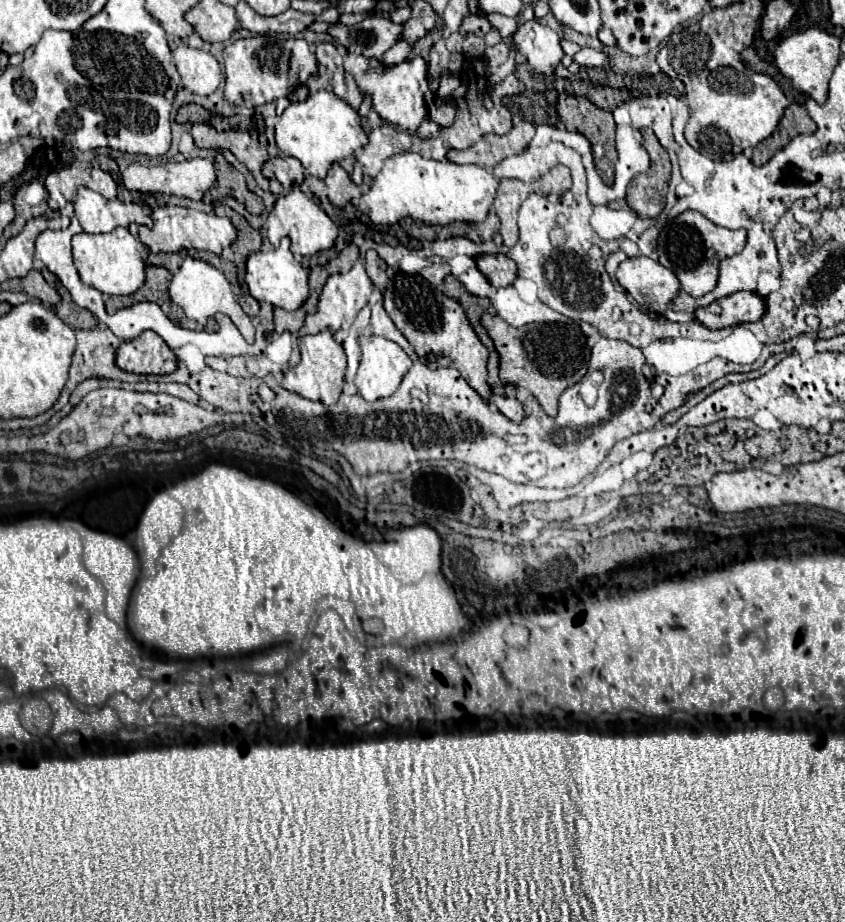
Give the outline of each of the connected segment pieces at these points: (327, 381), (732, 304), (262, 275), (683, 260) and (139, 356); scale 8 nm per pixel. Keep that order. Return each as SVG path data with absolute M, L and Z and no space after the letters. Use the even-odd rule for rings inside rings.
M326 328L318 334L302 336L298 340L298 346L300 346L300 362L284 374L282 386L290 392L300 394L302 398L320 400L326 406L336 404L342 394L344 372L346 372L346 354L344 354L342 344L338 344L334 340L334 332L330 328Z
M736 292L714 300L704 308L694 310L694 318L710 330L730 328L744 322L756 322L762 318L766 306L764 300L754 292Z
M274 208L268 214L261 233L264 241L260 250L254 252L254 254L250 254L248 260L246 260L246 284L248 284L248 290L250 290L250 294L258 302L268 302L268 304L280 306L284 310L296 310L308 298L308 274L302 268L302 264L294 258L294 254L290 252L290 240L286 236L286 230L284 230L280 218L274 214ZM270 222L276 222L278 228L282 228L282 238L280 238L278 246L274 246L270 242L270 238L268 238L268 226L270 226Z
M686 210L662 226L656 252L658 262L676 274L676 278L682 284L682 290L686 290L690 296L704 296L716 286L720 260L742 252L744 244L746 244L746 232L742 228L728 230L716 226L696 210Z
M142 332L138 338L122 342L116 352L118 368L134 374L170 374L176 370L176 354L154 332Z

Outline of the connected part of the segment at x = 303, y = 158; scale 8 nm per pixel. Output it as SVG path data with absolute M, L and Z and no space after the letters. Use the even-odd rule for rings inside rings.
M318 90L304 102L292 102L284 110L280 122L276 124L276 142L284 156L298 158L312 176L324 178L334 162L340 162L362 148L368 142L368 134L356 108L338 98L334 92Z

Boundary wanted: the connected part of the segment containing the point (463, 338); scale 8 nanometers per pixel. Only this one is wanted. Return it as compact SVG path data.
M400 274L400 288L384 288L384 308L396 328L406 336L406 340L414 346L420 360L436 370L444 366L456 368L464 380L486 400L494 402L496 408L508 416L514 422L520 422L524 418L524 408L516 398L498 396L490 390L486 382L486 362L488 362L488 350L478 340L474 328L470 326L464 308L454 300L444 296L442 292L434 290L428 280L424 280L420 274Z

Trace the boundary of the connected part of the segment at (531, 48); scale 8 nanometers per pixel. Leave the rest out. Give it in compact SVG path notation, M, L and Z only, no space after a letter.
M528 20L514 32L514 48L518 48L528 58L530 66L542 74L552 74L564 56L558 34L538 20Z

